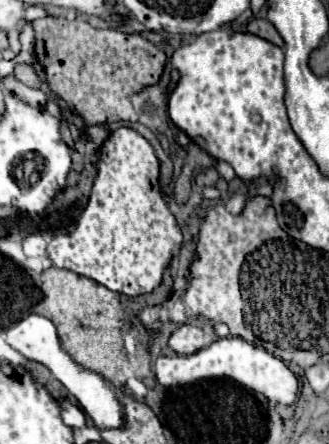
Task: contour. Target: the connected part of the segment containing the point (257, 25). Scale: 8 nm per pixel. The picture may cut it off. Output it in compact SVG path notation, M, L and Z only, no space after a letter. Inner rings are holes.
M257 16L257 20L251 20L251 22L247 24L247 32L257 34L257 36L273 42L275 46L281 46L281 48L283 48L283 40L281 40L279 32L273 28L273 24L269 24L269 20L263 20L263 18Z

